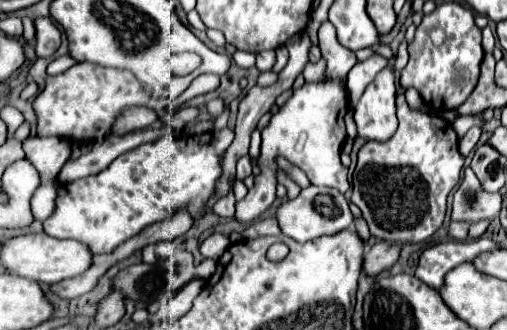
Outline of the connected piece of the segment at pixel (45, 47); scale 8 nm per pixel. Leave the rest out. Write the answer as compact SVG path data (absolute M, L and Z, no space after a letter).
M36 19L36 55L52 57L60 47L60 31L52 19Z

